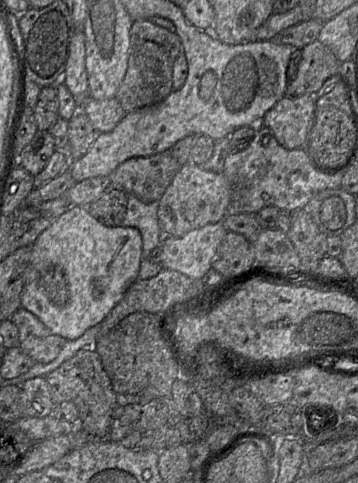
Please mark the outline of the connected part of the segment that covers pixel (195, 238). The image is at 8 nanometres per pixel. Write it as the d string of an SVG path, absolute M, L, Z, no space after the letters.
M223 222L191 230L181 237L165 237L161 243L162 268L201 279L211 269L218 247L227 234Z

